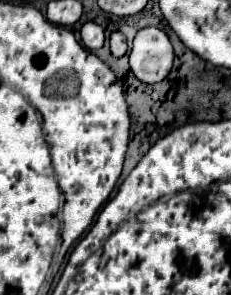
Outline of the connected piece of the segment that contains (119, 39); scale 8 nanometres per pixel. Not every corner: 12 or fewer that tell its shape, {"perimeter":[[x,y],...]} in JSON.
{"perimeter":[[112,33],[110,51],[114,57],[126,55],[126,37]]}

